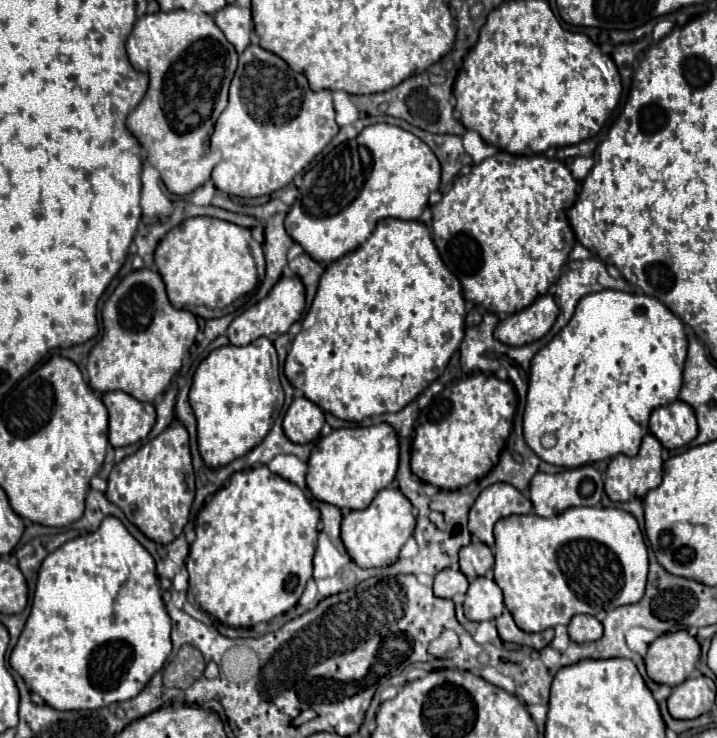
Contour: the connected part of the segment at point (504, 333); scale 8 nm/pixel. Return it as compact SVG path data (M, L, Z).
M542 295L530 307L504 319L496 327L494 335L498 341L506 345L514 345L514 347L528 345L532 341L538 341L550 331L550 327L556 321L556 315L558 315L558 307L552 295Z

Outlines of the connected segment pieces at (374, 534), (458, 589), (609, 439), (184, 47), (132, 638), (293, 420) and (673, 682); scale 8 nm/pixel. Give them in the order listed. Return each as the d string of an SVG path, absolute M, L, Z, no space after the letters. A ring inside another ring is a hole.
M382 489L362 511L348 511L342 519L342 541L348 555L360 567L388 567L398 559L406 539L412 535L416 517L412 503L398 489Z
M448 567L448 569L442 569L434 577L434 595L436 597L452 599L456 593L466 593L466 589L468 589L468 579L458 569L454 571Z
M614 289L586 295L576 305L570 323L532 359L524 411L526 443L536 451L536 455L540 455L540 459L560 467L580 467L620 453L636 455L642 437L648 433L650 413L656 407L678 399L686 349L688 341L682 321L658 299ZM544 433L556 435L558 443L554 449L544 449L540 445Z
M176 9L170 13L158 11L152 15L138 17L126 41L126 51L132 67L150 75L148 91L140 105L128 115L126 125L146 149L146 159L160 171L160 177L168 191L176 195L188 195L210 179L212 169L220 161L220 153L208 151L208 145L216 119L228 105L228 87L238 65L238 55L232 43L228 43L224 33L214 23L212 15L190 13L184 9Z
M106 517L98 531L66 541L44 559L32 611L10 655L10 665L46 705L60 711L78 711L98 709L136 697L148 679L162 669L170 651L170 617L160 595L154 559L128 533L120 519Z
M304 395L296 397L284 415L284 433L292 443L310 443L314 441L324 425L324 411L306 399Z
M686 631L664 633L650 647L646 655L648 677L670 687L680 685L694 671L701 656L700 643Z

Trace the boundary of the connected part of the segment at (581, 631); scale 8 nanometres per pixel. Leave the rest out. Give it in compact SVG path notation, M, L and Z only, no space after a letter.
M576 615L568 625L568 635L574 643L598 641L602 637L602 623L592 615Z

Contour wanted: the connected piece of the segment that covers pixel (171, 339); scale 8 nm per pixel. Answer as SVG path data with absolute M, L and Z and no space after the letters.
M150 269L132 271L118 283L102 307L102 323L104 335L86 363L90 387L102 393L124 391L138 401L154 401L164 393L198 333L196 317L170 305L160 273Z

